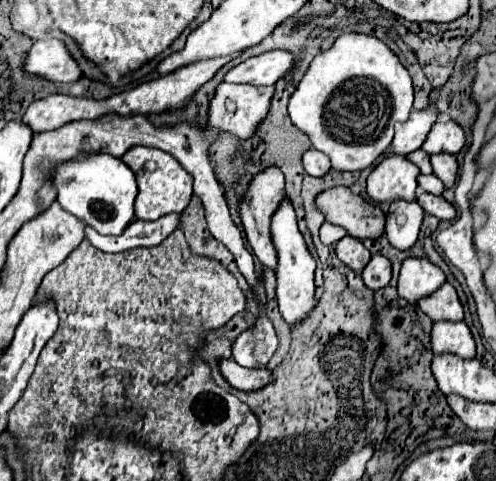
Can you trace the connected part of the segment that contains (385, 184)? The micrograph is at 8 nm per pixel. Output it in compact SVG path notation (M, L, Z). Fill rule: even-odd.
M390 154L386 156L368 176L368 196L374 202L390 202L396 198L414 200L416 198L416 176L418 166L406 156Z

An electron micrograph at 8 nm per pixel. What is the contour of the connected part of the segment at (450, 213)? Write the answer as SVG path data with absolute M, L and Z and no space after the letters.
M422 194L420 198L418 198L418 202L422 204L422 208L428 212L428 214L432 214L432 216L436 216L438 220L452 220L454 216L456 216L456 208L450 204L450 202L446 202L442 196L434 196L434 194Z

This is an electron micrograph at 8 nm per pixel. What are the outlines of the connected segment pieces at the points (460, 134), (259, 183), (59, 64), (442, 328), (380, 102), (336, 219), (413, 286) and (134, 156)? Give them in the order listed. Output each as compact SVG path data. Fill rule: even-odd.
M448 120L434 124L426 142L422 144L422 150L428 154L440 154L440 152L458 154L464 148L464 144L466 144L464 130L456 122Z
M266 168L250 182L248 194L240 204L246 238L254 250L256 258L274 272L276 272L276 252L274 252L274 244L270 240L270 216L274 216L274 208L278 208L278 204L282 204L282 194L284 194L284 174L278 168Z
M36 40L26 52L22 64L24 74L50 82L76 82L82 76L62 40Z
M448 320L434 322L430 332L430 344L434 354L450 352L468 360L476 356L476 344L464 320L462 322L448 322Z
M342 34L330 50L320 52L290 98L288 112L296 128L306 132L312 146L332 160L334 170L360 172L368 168L392 144L394 124L404 122L412 112L414 90L408 70L400 64L396 54L378 38L366 34Z
M336 186L336 188L330 188L330 190L322 192L322 194L316 198L316 202L318 202L320 212L324 212L324 216L326 216L326 220L328 220L328 222L324 222L322 228L320 228L320 240L322 240L324 244L330 244L330 246L336 244L338 240L342 240L342 238L346 236L346 232L348 232L352 238L358 238L358 240L380 238L380 236L384 234L384 212L382 212L376 204L364 200L362 196L354 194L354 192L352 192L350 188L346 188L346 186Z
M410 256L402 262L402 270L398 278L398 294L414 304L418 298L428 296L430 292L440 288L444 280L446 280L444 272L428 258Z
M134 146L122 156L124 164L134 172L138 182L138 196L136 196L136 218L138 220L158 220L170 212L184 212L192 198L192 176L182 168L174 156L158 150L158 148L144 148ZM146 162L154 162L156 170L150 172Z

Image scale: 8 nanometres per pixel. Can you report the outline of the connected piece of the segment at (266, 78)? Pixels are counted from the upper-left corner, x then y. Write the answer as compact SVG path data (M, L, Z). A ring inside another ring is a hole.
M284 50L264 52L260 56L248 58L226 74L226 82L244 82L254 86L272 86L284 78L296 64L296 56Z

